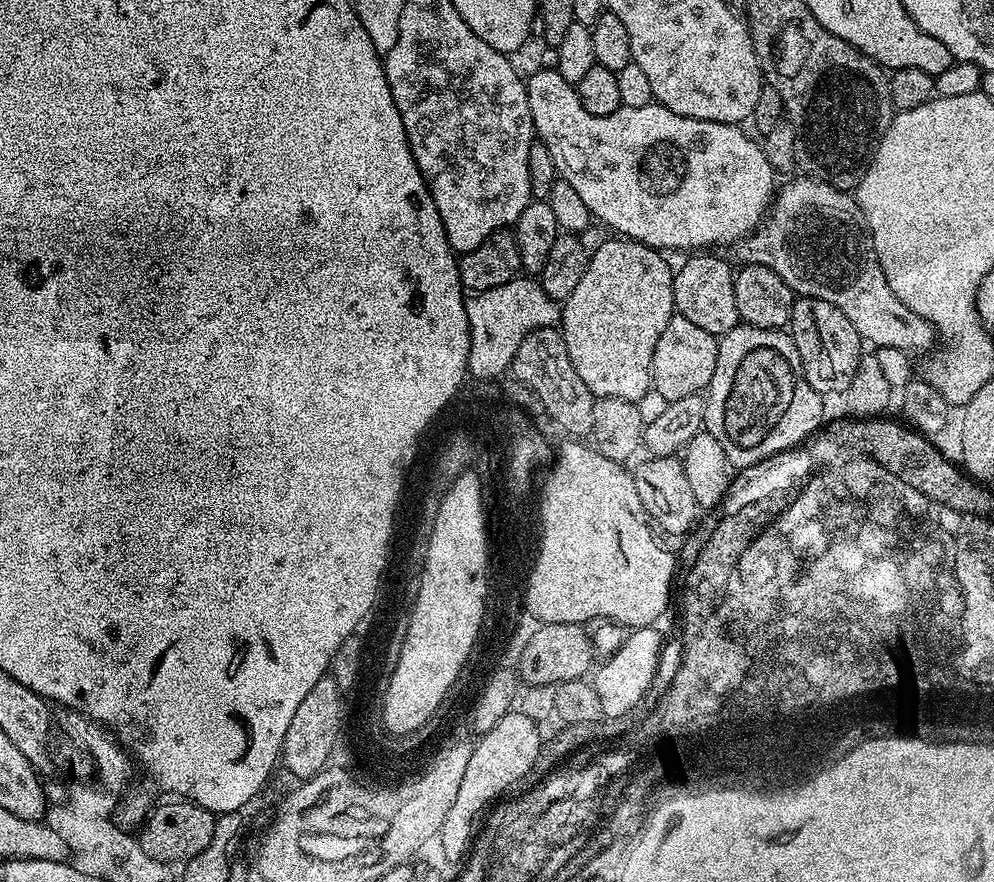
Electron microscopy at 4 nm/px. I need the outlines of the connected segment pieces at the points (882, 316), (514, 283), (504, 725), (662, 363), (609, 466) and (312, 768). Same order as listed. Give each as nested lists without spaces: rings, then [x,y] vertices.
[[[799,179],[790,181],[785,188],[783,185],[775,193],[770,214],[765,215],[760,225],[735,245],[734,251],[741,256],[741,261],[774,270],[774,274],[778,274],[778,278],[782,278],[797,297],[822,298],[822,302],[838,306],[838,310],[850,318],[854,330],[858,330],[861,341],[868,343],[869,340],[876,348],[897,347],[909,354],[924,352],[928,347],[931,349],[938,340],[936,330],[930,322],[926,322],[926,318],[914,315],[910,306],[906,306],[894,290],[890,290],[890,282],[886,282],[886,274],[882,274],[882,266],[876,261],[868,225],[864,223],[855,195],[821,180]]]
[[[517,278],[502,286],[494,286],[494,290],[477,292],[467,301],[472,368],[480,375],[499,372],[504,376],[511,369],[514,354],[518,354],[518,346],[522,346],[526,334],[559,325],[561,305],[549,298],[535,279],[524,279],[528,280]]]
[[[513,710],[498,718],[498,723],[490,726],[490,730],[483,732],[473,743],[470,762],[466,762],[466,774],[458,785],[458,795],[454,797],[452,812],[449,812],[448,823],[444,829],[443,837],[448,856],[453,859],[458,856],[467,857],[474,840],[474,829],[485,809],[493,802],[499,801],[509,790],[515,789],[519,780],[529,779],[535,759],[540,753],[540,728],[541,725],[537,721],[526,718],[526,714],[518,710]]]
[[[673,314],[670,322],[666,322],[666,330],[662,330],[662,338],[658,338],[658,346],[654,346],[653,389],[669,402],[703,393],[710,378],[714,378],[714,362],[718,362],[719,345],[717,336],[706,334],[706,330],[690,322],[690,318]]]
[[[564,444],[555,453],[560,468],[548,480],[544,496],[544,556],[540,556],[536,573],[527,577],[522,600],[540,624],[584,626],[594,618],[606,618],[629,630],[646,628],[651,617],[664,608],[666,595],[672,593],[672,577],[678,566],[664,545],[665,537],[638,499],[632,472],[624,469],[627,467],[623,463],[606,458],[585,444]]]
[[[325,674],[306,694],[305,700],[298,706],[294,718],[290,722],[290,730],[286,730],[284,747],[282,749],[282,764],[288,767],[292,776],[297,776],[297,781],[303,782],[323,772],[329,767],[325,756],[328,749],[332,749],[338,733],[338,722],[341,721],[341,709],[344,707],[342,690],[336,685],[331,675]]]

